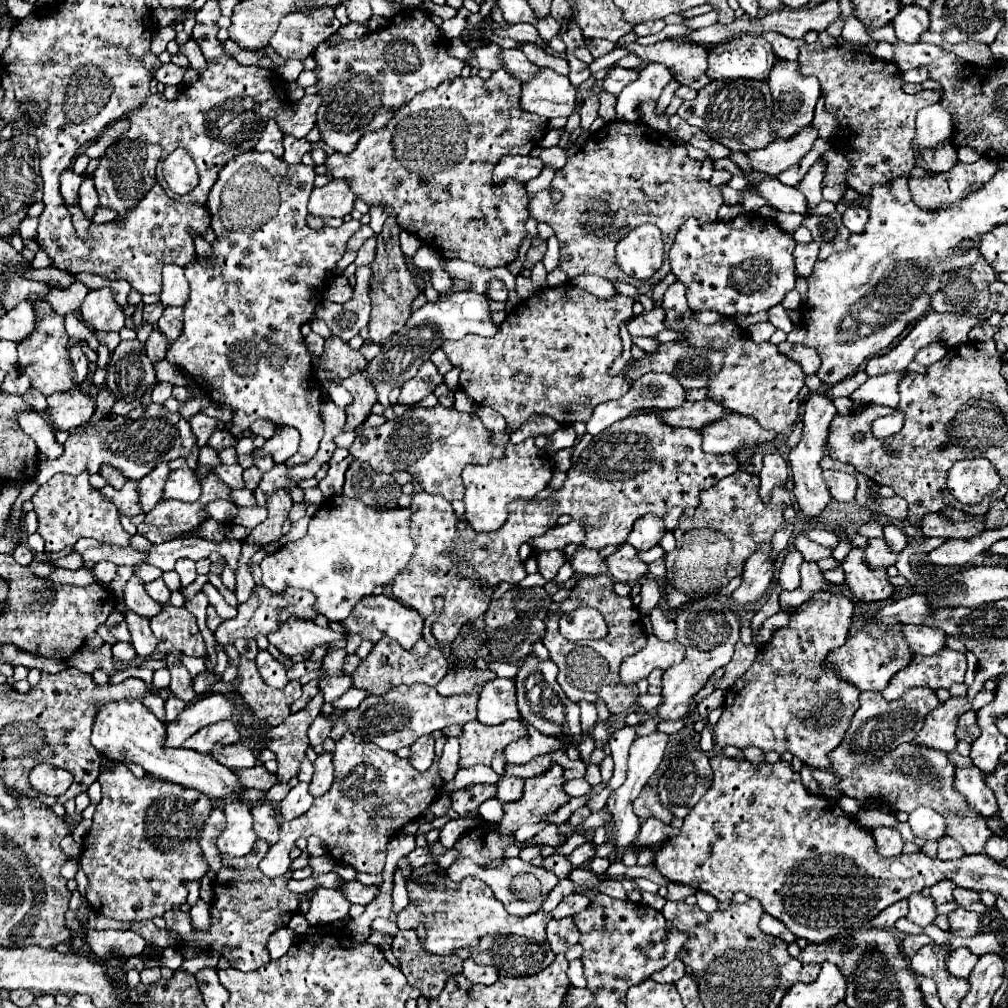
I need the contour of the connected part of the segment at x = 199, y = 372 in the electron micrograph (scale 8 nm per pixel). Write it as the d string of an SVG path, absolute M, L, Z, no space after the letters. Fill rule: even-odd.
M257 150L235 156L219 170L219 178L207 200L211 228L217 234L217 240L213 242L217 266L213 270L203 268L197 262L185 266L189 298L183 306L183 332L167 350L169 364L183 368L209 392L213 402L227 404L235 412L231 420L233 434L245 432L257 418L267 418L275 426L293 426L299 430L301 446L295 456L285 462L287 468L311 460L323 438L323 420L319 414L323 400L321 386L313 376L311 356L307 354L299 328L313 320L325 282L345 254L347 240L361 226L359 220L349 220L339 228L325 226L323 230L311 230L305 218L313 178L313 166L291 166L273 154L261 154Z

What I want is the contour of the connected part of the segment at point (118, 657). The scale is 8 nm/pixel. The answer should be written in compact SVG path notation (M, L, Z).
M117 642L113 646L113 662L129 664L135 658L137 658L137 654L135 654L135 648L131 646L131 642Z

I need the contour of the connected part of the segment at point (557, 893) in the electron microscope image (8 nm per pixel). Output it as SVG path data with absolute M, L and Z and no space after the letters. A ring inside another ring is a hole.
M562 878L559 880L559 884L555 886L555 890L547 896L547 900L543 902L543 908L541 910L547 910L547 912L551 912L553 908L557 908L557 904L565 898L565 896L569 896L569 894L575 892L575 885L573 881L569 878Z

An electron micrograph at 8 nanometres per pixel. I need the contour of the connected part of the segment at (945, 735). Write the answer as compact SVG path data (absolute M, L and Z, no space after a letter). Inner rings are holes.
M987 680L987 688L983 688L975 700L967 700L967 698L949 698L947 702L939 704L927 718L923 728L917 732L915 736L915 744L917 746L925 746L925 748L933 748L939 752L953 752L957 746L957 738L955 738L955 728L957 728L957 720L963 712L975 710L975 708L983 708L983 704L991 702L991 682Z

